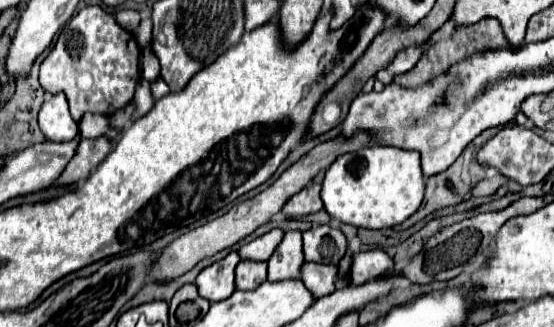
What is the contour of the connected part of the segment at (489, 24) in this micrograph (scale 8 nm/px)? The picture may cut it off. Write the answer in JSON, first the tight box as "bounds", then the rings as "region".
{"bounds":[394,17,510,89],"region":[[[484,17],[476,25],[456,25],[450,19],[436,33],[432,33],[432,39],[428,39],[428,49],[422,53],[416,67],[402,73],[402,75],[396,75],[394,83],[400,85],[400,87],[406,87],[406,89],[418,89],[418,87],[430,83],[432,79],[448,73],[448,69],[462,59],[468,59],[476,53],[484,53],[484,51],[490,51],[490,49],[508,49],[508,47],[510,45],[508,45],[508,41],[504,41],[500,21],[494,19],[494,17]]]}

